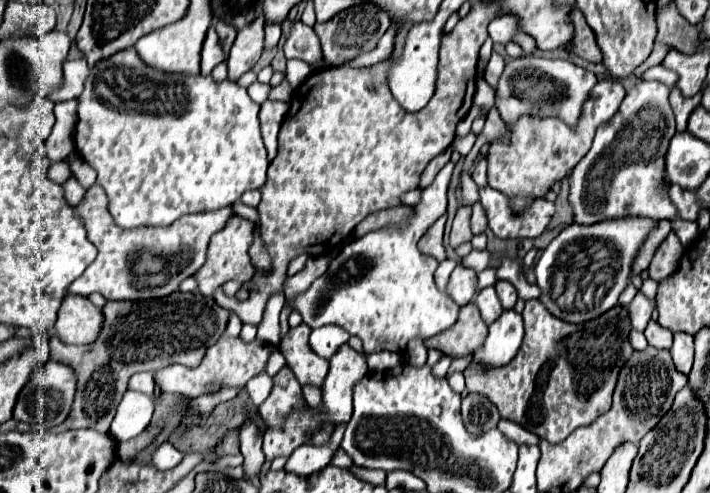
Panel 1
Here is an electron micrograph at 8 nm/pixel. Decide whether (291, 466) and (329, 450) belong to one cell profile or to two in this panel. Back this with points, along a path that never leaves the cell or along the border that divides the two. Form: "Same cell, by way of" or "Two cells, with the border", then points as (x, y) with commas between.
Same cell, by way of (301, 464)

